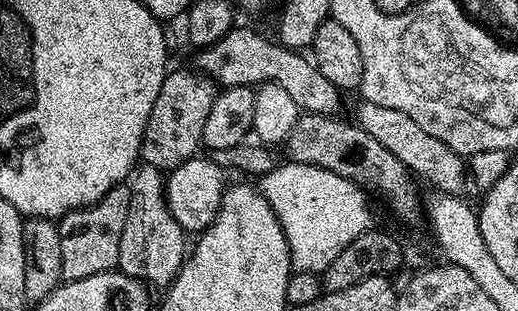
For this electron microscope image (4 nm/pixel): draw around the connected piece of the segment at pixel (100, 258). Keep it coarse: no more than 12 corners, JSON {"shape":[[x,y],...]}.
{"shape":[[130,185],[59,219],[62,279],[119,267]]}

